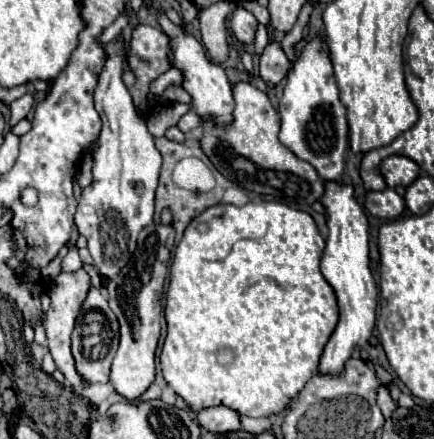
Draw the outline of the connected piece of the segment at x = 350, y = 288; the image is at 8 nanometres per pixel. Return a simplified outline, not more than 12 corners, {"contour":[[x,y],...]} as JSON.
{"contour":[[325,181],[321,273],[339,323],[321,373],[341,373],[375,327],[369,223],[353,185]]}

